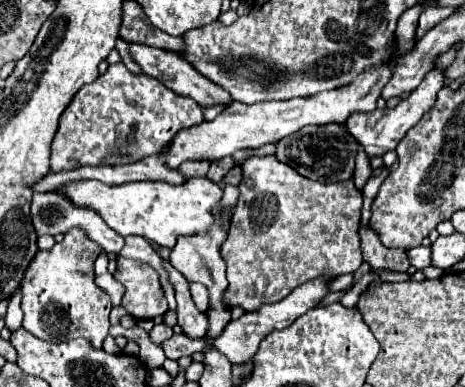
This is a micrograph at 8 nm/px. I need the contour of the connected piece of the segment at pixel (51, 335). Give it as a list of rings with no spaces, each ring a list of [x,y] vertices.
[[[69,229],[65,233],[65,239],[61,243],[55,243],[49,251],[39,251],[33,261],[29,263],[25,277],[23,277],[23,297],[21,297],[21,309],[23,309],[23,327],[33,333],[39,339],[47,341],[67,341],[83,337],[97,345],[97,349],[103,345],[103,339],[109,333],[109,311],[111,311],[111,299],[105,291],[95,287],[93,281],[93,263],[103,253],[103,249],[87,237],[83,229]]]

